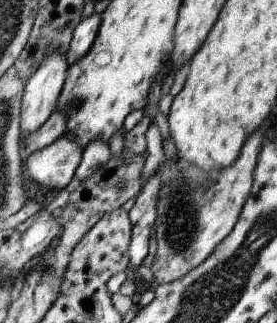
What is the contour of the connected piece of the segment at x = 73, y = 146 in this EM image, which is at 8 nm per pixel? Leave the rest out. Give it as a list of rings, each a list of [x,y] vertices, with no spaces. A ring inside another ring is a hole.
[[[67,133],[51,145],[35,150],[26,159],[26,175],[35,183],[62,190],[75,183],[76,169],[82,160],[82,145]]]

